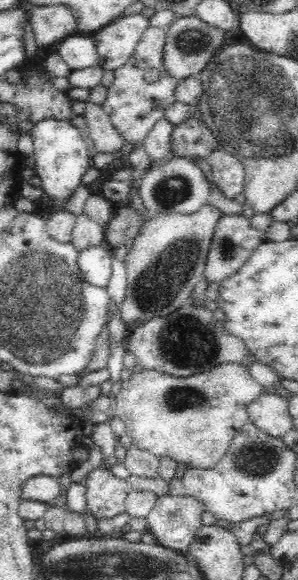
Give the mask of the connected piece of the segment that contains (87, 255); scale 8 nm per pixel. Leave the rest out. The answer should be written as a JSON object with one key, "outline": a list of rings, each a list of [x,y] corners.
{"outline":[[[105,243],[78,250],[76,260],[83,280],[106,288],[111,277],[112,252],[113,249]]]}

